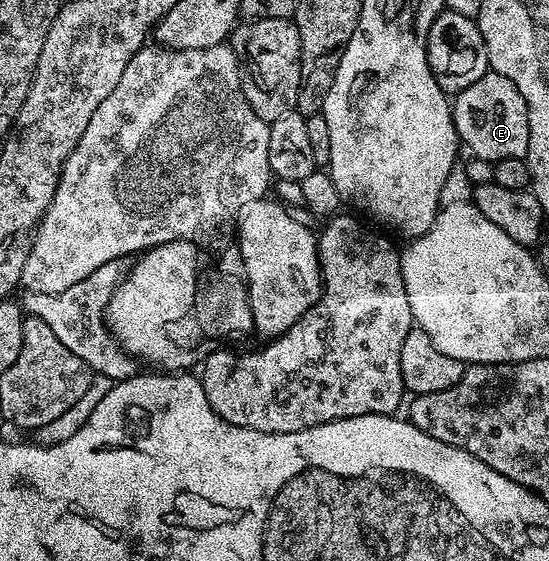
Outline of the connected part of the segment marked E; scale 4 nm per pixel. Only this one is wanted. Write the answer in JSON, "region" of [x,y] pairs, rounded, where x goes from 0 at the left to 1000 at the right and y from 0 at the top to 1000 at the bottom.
{"region":[[[889,127],[880,132],[872,146],[858,146],[851,160],[831,166],[825,185],[825,216],[832,226],[832,248],[847,257],[876,285],[903,289],[916,282],[956,283],[960,275],[960,253],[964,251],[964,219],[960,217],[960,182],[953,182],[953,168],[916,132]]]}

